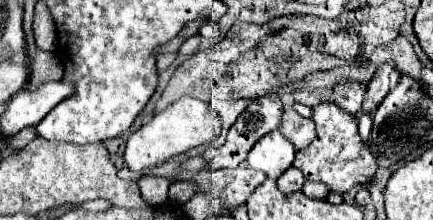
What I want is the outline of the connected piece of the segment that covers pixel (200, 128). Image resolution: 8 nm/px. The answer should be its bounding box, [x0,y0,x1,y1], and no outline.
[125,96,221,172]

